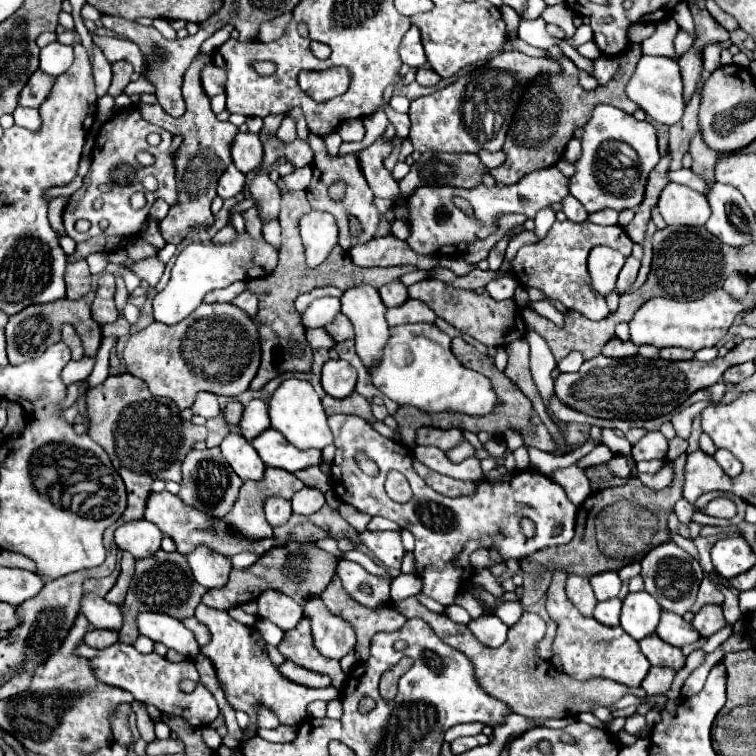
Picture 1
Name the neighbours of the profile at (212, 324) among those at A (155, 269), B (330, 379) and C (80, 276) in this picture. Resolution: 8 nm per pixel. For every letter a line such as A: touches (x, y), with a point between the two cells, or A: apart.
A: apart
B: apart
C: apart

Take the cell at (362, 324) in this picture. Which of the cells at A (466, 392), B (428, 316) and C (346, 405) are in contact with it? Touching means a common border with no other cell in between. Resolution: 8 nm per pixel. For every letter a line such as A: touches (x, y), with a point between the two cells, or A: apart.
A: touches (383, 350)
B: touches (386, 318)
C: apart

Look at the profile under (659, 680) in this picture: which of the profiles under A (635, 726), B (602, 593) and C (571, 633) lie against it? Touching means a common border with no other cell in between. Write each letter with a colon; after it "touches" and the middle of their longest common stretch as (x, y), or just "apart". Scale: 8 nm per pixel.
A: apart
B: apart
C: touches (645, 676)

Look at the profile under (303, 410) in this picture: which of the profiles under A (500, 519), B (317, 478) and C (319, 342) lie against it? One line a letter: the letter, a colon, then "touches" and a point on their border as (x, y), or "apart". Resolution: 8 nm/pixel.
A: touches (330, 429)
B: apart
C: apart

